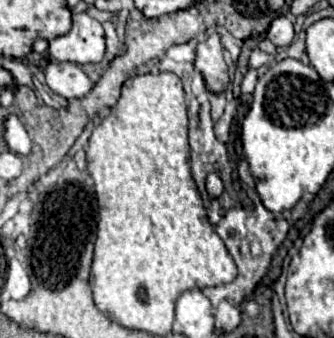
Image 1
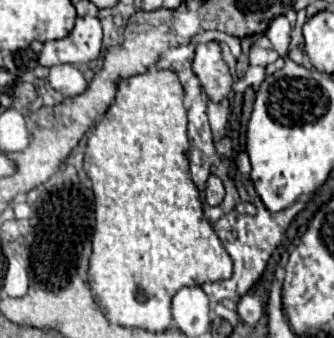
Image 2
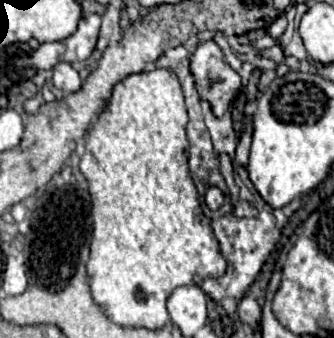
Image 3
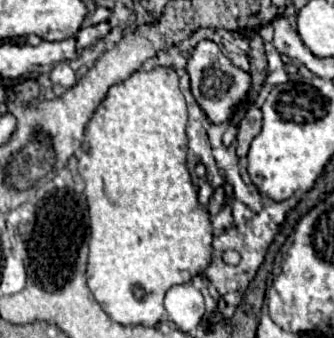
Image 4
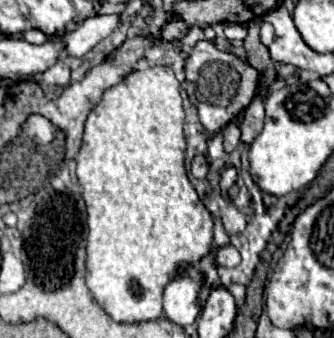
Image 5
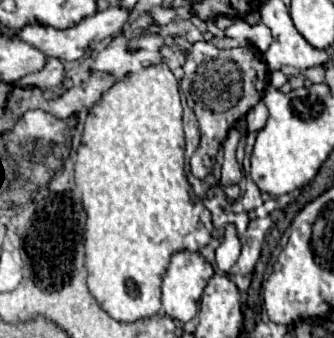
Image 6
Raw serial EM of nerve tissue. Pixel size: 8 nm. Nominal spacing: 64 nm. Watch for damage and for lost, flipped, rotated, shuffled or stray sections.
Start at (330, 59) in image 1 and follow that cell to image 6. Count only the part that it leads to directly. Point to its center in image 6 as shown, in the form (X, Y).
(315, 17)

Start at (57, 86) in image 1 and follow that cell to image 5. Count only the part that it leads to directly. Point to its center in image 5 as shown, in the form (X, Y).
(59, 74)

